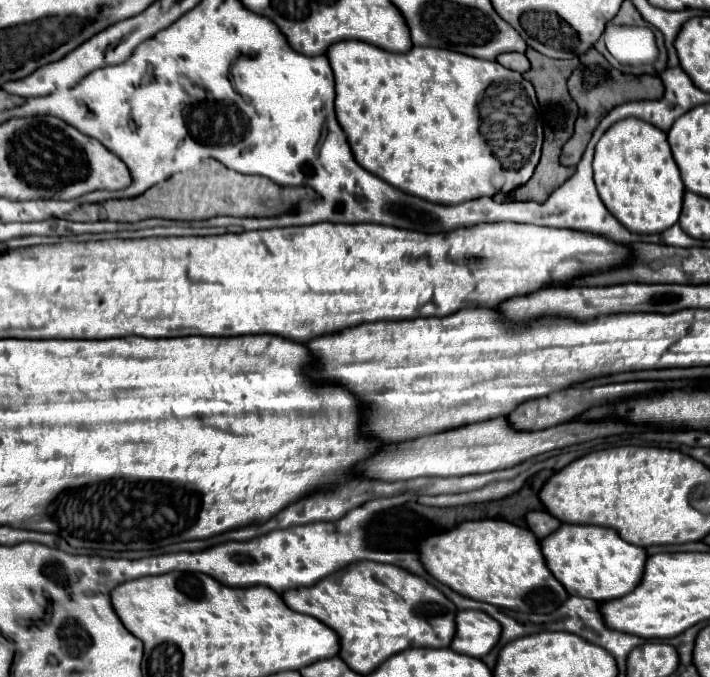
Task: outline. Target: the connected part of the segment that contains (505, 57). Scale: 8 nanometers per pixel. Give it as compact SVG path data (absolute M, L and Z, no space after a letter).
M506 52L506 54L500 54L496 58L502 66L510 68L510 70L516 70L516 72L528 72L530 70L530 60L524 56L524 54L518 54L518 52Z

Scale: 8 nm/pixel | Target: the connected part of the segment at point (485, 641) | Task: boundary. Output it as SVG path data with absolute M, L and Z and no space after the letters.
M460 610L456 614L456 636L450 644L452 650L484 658L500 640L502 626L498 620L482 610Z

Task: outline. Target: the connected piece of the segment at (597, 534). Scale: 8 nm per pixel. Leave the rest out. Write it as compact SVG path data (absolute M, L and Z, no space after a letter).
M564 524L558 532L540 542L548 568L566 586L570 596L582 596L596 602L608 602L630 594L642 580L646 566L646 550L628 544L614 532L614 528L594 528Z

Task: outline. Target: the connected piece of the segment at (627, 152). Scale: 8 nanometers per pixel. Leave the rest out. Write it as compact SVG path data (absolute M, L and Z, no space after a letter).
M626 118L616 122L596 144L594 182L604 206L636 234L660 234L678 222L684 184L672 158L666 134L656 126Z

